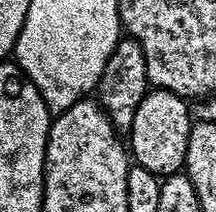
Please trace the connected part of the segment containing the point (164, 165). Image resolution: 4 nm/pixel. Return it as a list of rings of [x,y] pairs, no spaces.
[[[153,87],[145,94],[138,106],[138,114],[134,114],[130,133],[130,156],[139,167],[161,178],[175,176],[183,169],[186,146],[190,142],[190,130],[194,123],[188,104],[185,97],[164,88]]]

